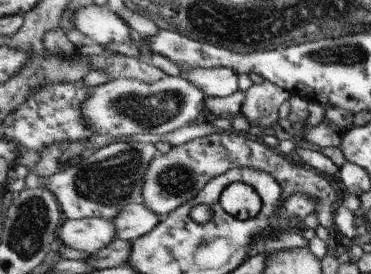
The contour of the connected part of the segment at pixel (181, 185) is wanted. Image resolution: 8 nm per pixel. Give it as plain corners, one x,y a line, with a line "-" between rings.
220,131
172,147
165,155
158,154
153,159
150,171
146,176
146,183
142,191
143,202
152,211
165,218
178,210
180,206
191,202
213,179
238,166
256,168
276,177
278,183
283,187
283,195
281,195
277,213
283,208
285,199
300,192
308,194
319,203
317,215
323,228
328,230
333,226
336,227
335,217
341,196
335,191
331,181
327,183
327,177
323,177
320,172
315,173
313,168
303,169
299,163
295,165
295,162
291,163
289,158
284,159
275,155
268,145
249,141
243,135
235,135
235,133
228,135

